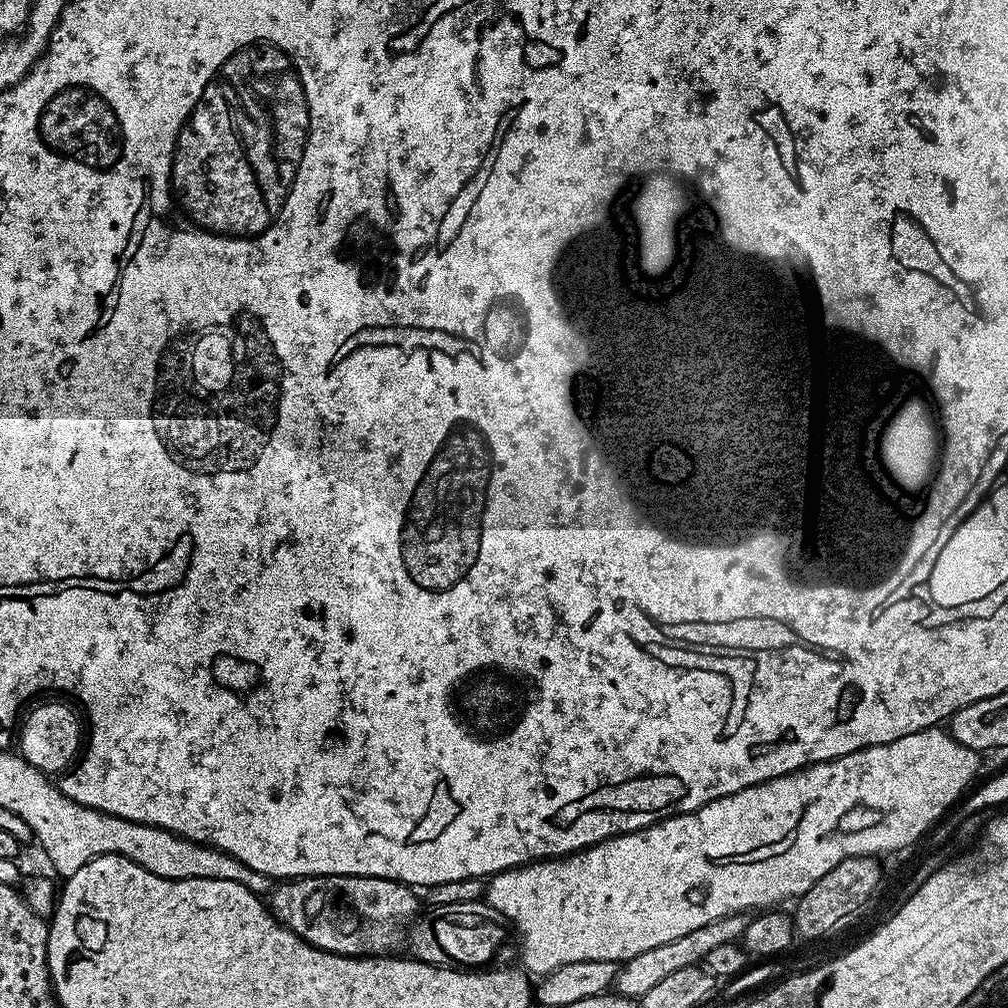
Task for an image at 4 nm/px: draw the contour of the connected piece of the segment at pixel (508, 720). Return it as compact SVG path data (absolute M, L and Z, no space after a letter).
M500 664L472 668L472 672L464 672L464 676L448 688L448 712L452 712L452 720L456 720L456 728L464 728L476 744L496 744L496 740L512 736L512 732L524 724L524 716L528 716L528 708L532 708L536 700L540 700L540 684L536 684L528 672L512 672L512 668L500 668Z

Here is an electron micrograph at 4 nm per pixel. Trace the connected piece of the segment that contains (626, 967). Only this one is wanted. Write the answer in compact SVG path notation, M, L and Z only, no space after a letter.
M735 912L729 916L718 918L714 922L706 922L698 930L690 930L690 934L682 934L682 938L674 938L674 942L665 942L662 946L654 946L654 950L642 950L634 958L623 961L616 973L615 991L622 996L643 998L646 993L658 982L665 980L677 970L686 970L686 966L697 966L710 954L723 944L737 943L743 937L749 917L742 912Z

